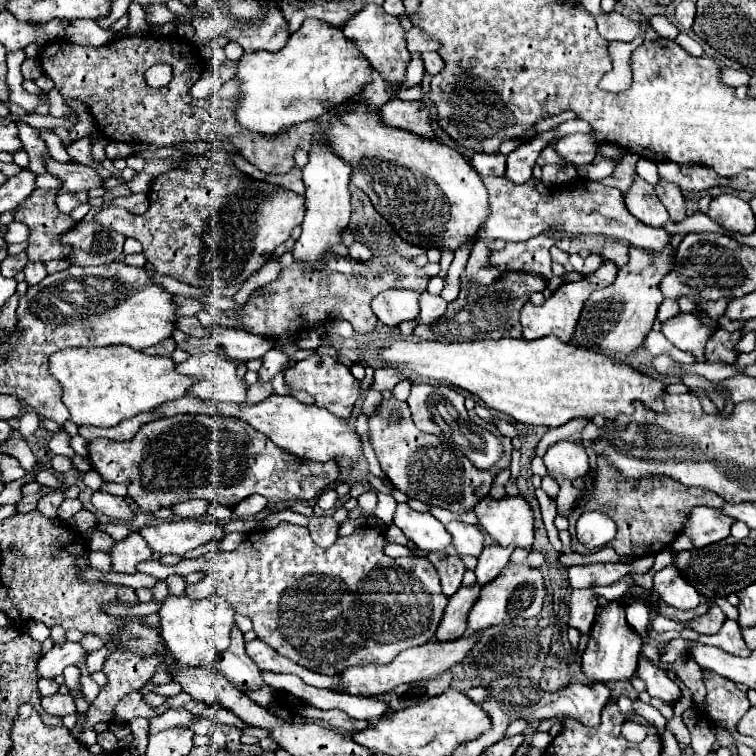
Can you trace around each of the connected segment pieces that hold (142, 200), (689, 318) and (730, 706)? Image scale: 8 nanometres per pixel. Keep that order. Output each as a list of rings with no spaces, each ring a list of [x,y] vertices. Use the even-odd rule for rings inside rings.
[[[130,194],[130,196],[124,196],[124,198],[114,198],[110,202],[112,206],[126,206],[128,210],[132,212],[146,212],[148,210],[148,194]]]
[[[680,312],[676,318],[670,318],[668,322],[662,324],[662,334],[680,350],[690,352],[696,362],[706,362],[706,342],[710,338],[710,334],[714,332],[714,320],[710,320],[710,316],[706,312],[700,312],[700,316],[696,314],[686,314]]]
[[[708,672],[704,678],[706,684],[706,708],[704,714],[716,734],[718,746],[734,746],[732,732],[736,732],[738,720],[748,712],[750,702],[744,692],[736,688],[736,684],[728,678],[722,678],[714,672]],[[726,728],[726,730],[724,730]]]

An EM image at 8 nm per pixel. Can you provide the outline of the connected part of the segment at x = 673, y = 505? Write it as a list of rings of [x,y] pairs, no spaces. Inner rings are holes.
[[[598,458],[596,462],[596,480],[594,490],[586,500],[580,500],[574,510],[568,514],[570,522],[570,534],[572,534],[572,550],[580,554],[592,554],[594,550],[584,548],[576,540],[576,520],[580,512],[586,510],[598,510],[608,514],[616,522],[616,536],[608,542],[610,548],[614,548],[620,556],[640,558],[646,554],[658,554],[660,550],[670,548],[670,544],[676,540],[676,536],[684,530],[684,522],[688,520],[688,514],[692,508],[698,506],[712,506],[720,508],[724,506],[724,498],[720,498],[716,492],[704,490],[704,488],[688,488],[672,478],[640,478],[640,482],[632,478],[620,478],[616,470],[608,466],[606,458]]]

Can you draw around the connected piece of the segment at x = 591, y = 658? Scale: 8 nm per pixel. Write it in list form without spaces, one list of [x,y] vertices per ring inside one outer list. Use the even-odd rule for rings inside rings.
[[[614,600],[606,604],[596,616],[588,646],[582,654],[582,670],[594,682],[630,680],[636,674],[636,662],[640,658],[642,644],[644,644],[644,638],[636,630],[632,630],[626,622],[626,612],[624,612],[622,602]]]

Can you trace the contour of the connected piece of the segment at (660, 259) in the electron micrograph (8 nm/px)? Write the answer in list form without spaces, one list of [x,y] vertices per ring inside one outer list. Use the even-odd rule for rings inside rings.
[[[668,244],[664,252],[652,254],[650,250],[636,250],[630,246],[628,264],[618,270],[616,280],[604,288],[590,294],[578,326],[574,342],[586,348],[600,348],[610,354],[628,354],[634,352],[652,330],[656,312],[664,296],[660,294],[660,282],[674,268],[674,250]]]

